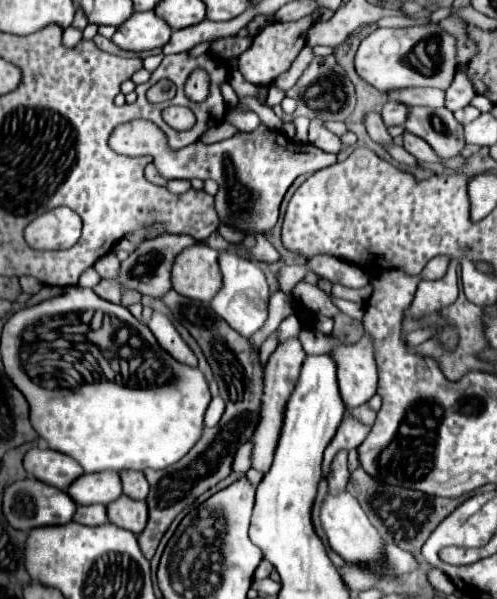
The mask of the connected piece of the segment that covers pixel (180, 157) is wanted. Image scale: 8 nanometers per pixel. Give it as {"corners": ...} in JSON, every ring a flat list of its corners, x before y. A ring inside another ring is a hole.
{"corners":[[132,120,112,132,110,146,128,156,152,154,158,174,166,180,212,178,220,186,216,194,216,208,218,214,222,214,222,222,254,232,266,232,278,222,280,202,300,174,314,174,336,164,336,154,324,152,312,144,296,144,284,132,270,130,264,124,254,132,238,132,216,144,196,142,182,150,170,150,166,148,166,136,154,124,146,120]]}

